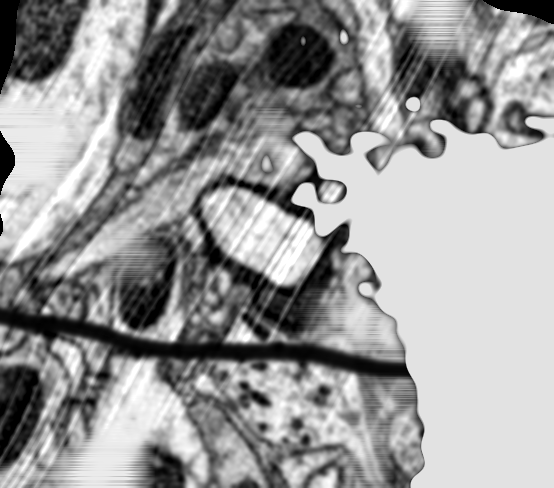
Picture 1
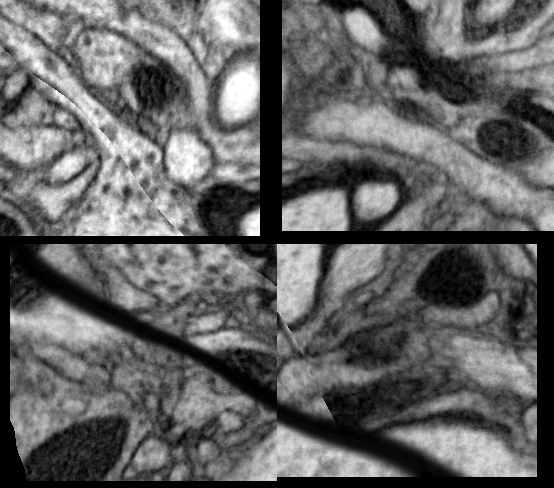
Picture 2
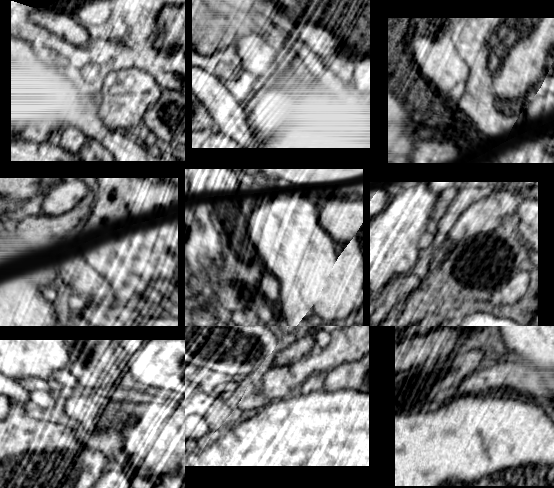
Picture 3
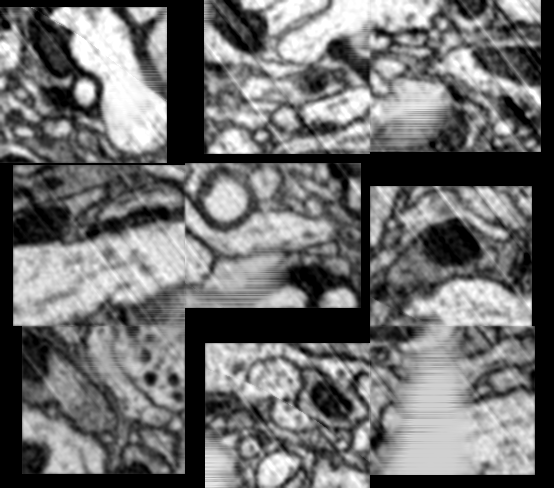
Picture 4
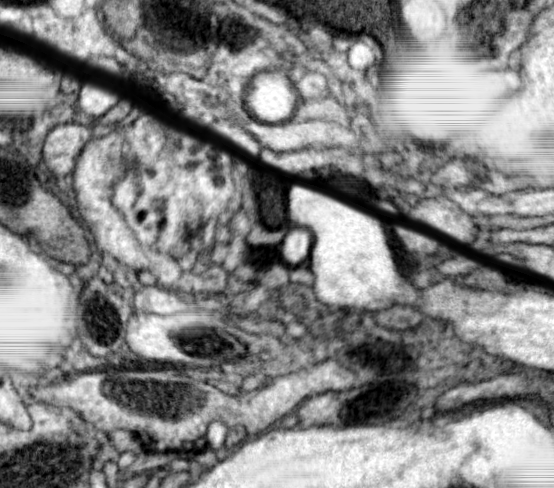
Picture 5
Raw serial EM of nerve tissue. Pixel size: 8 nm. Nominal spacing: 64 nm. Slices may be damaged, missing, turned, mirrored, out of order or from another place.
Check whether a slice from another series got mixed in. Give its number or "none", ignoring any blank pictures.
none

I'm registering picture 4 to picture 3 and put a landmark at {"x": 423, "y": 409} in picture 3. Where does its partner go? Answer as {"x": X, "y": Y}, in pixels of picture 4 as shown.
{"x": 69, "y": 232}

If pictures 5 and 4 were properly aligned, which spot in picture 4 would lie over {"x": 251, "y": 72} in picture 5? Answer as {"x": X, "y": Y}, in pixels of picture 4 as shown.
{"x": 208, "y": 168}

